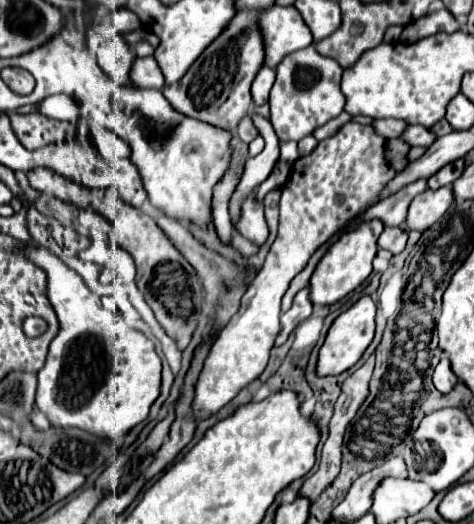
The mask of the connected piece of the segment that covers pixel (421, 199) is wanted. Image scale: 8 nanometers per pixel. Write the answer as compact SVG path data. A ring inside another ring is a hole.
M441 187L441 189L427 189L421 195L417 195L411 201L409 213L407 213L407 229L415 231L425 231L429 229L451 205L453 193L451 187Z

